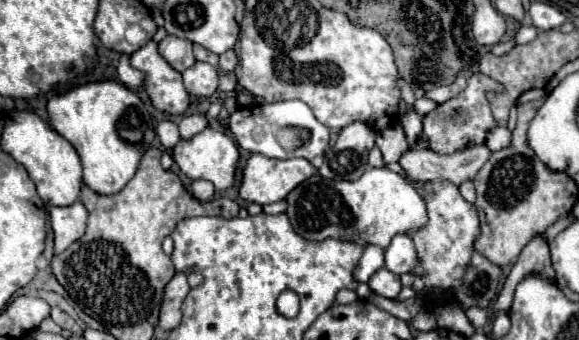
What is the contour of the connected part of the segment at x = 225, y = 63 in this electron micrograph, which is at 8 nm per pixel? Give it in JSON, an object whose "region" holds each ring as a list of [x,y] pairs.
{"region":[[[228,50],[228,52],[224,52],[224,54],[220,54],[220,68],[224,70],[224,72],[232,72],[234,68],[236,68],[236,54],[234,54],[234,50]]]}

